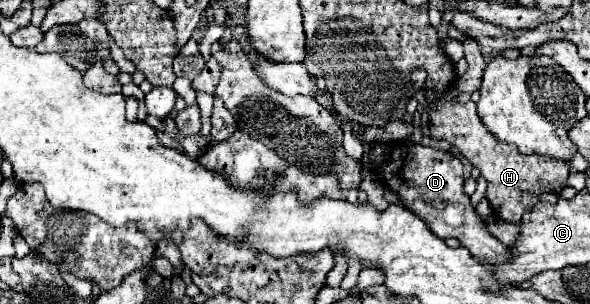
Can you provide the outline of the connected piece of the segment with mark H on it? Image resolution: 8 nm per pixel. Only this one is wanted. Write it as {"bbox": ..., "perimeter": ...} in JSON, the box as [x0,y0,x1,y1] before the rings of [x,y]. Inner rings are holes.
{"bbox":[429,80,568,220],"perimeter":[[[456,80],[442,94],[436,108],[429,112],[429,119],[430,136],[450,142],[452,146],[456,146],[462,152],[462,156],[466,156],[470,160],[472,166],[480,168],[482,176],[488,182],[486,198],[488,198],[492,210],[498,216],[504,216],[506,220],[510,220],[512,216],[520,216],[520,210],[526,210],[528,204],[534,206],[542,192],[560,190],[564,186],[564,180],[568,178],[568,168],[564,162],[560,162],[556,158],[540,156],[540,154],[522,154],[514,148],[514,144],[496,140],[488,132],[488,128],[482,124],[482,120],[476,112],[476,104],[458,102]],[[502,204],[504,204],[504,210],[502,210]]]}

